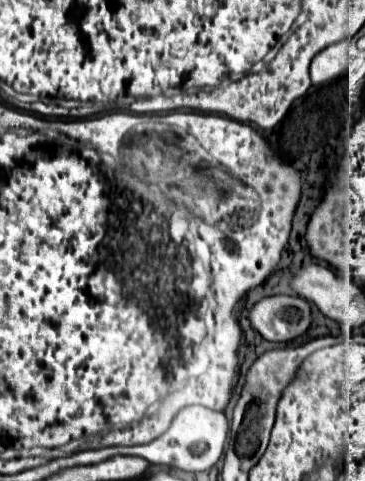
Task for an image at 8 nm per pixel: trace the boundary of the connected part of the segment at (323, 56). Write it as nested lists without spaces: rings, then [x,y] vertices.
[[[349,40],[331,44],[329,48],[321,50],[311,62],[311,82],[321,84],[333,78],[339,78],[347,70],[347,44]]]

